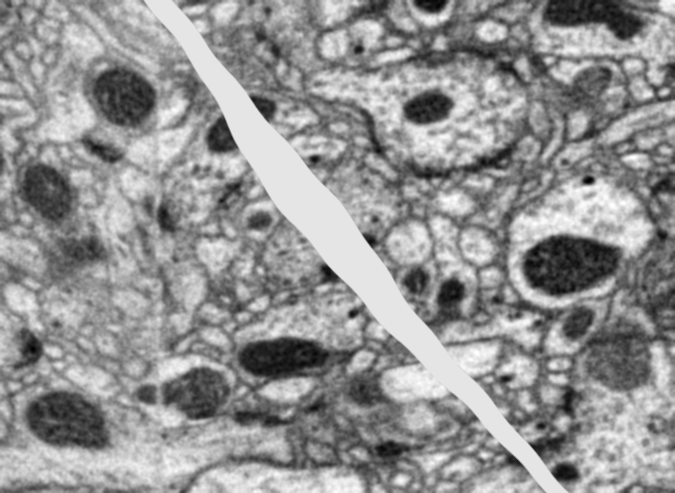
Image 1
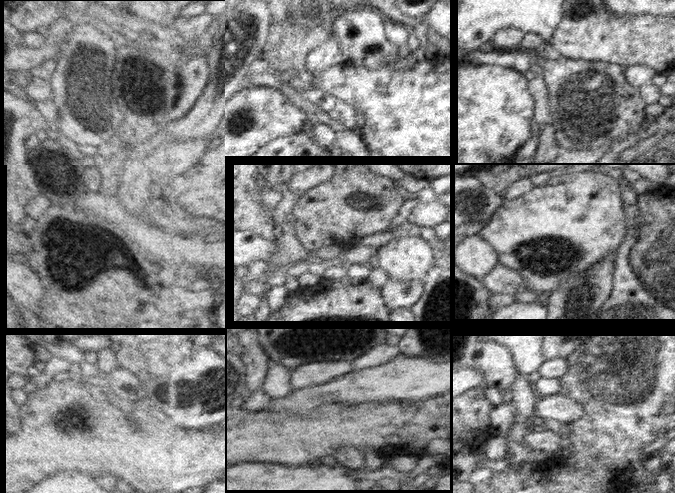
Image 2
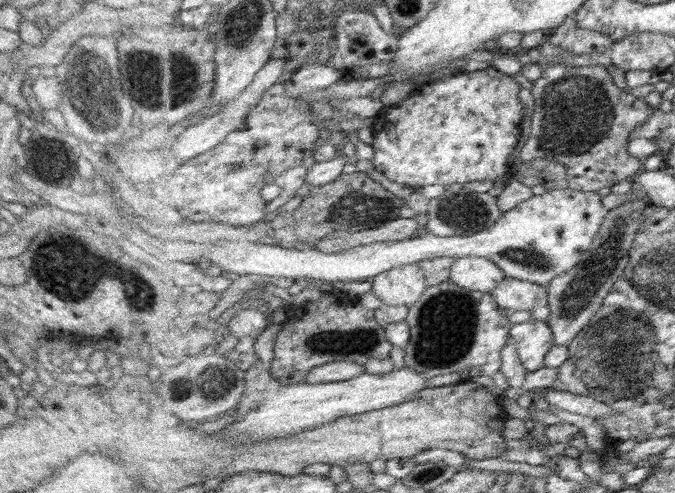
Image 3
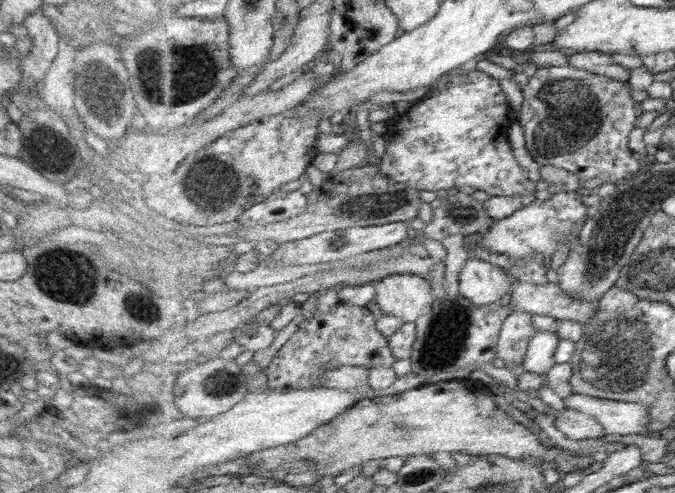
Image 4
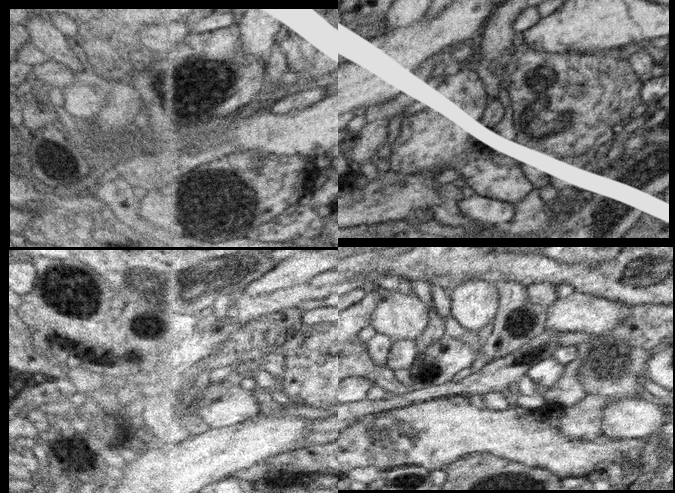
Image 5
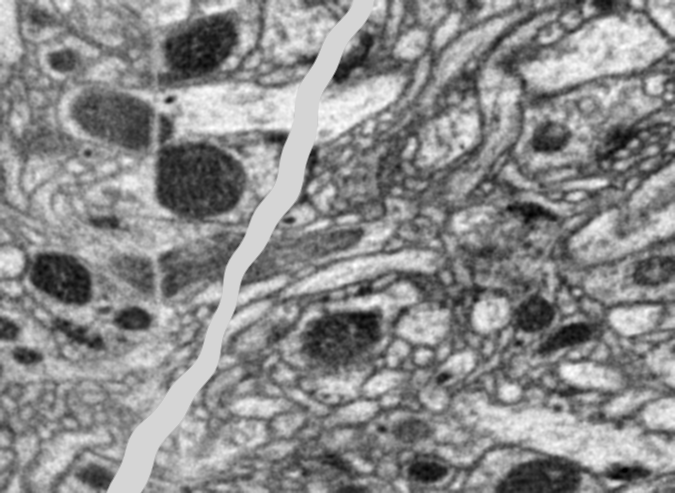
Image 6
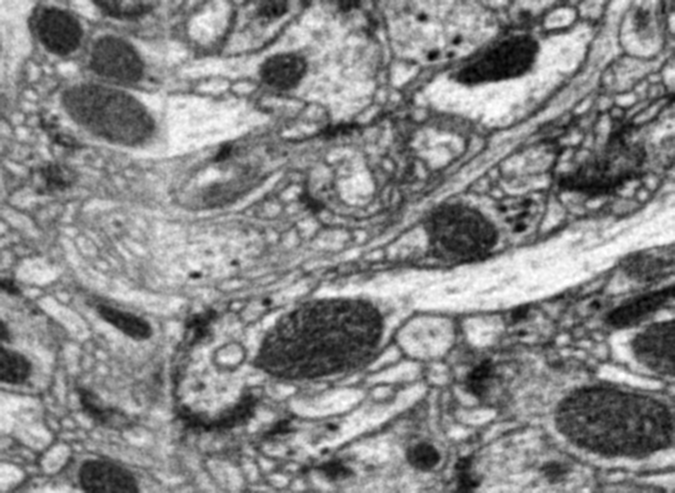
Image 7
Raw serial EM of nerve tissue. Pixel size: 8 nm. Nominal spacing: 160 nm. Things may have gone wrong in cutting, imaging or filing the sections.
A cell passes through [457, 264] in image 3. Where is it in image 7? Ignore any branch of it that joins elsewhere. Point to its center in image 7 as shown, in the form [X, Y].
[487, 331]

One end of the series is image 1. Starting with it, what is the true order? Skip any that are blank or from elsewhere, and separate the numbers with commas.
1, 2, 3, 4, 5, 6, 7

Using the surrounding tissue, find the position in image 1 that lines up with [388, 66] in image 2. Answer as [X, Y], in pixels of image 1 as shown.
[394, 69]

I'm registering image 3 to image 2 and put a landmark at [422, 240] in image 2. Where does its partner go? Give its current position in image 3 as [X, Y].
[414, 248]

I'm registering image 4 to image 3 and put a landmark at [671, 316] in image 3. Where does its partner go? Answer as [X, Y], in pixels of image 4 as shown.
[671, 316]

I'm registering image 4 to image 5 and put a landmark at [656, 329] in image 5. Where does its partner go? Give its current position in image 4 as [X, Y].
[661, 325]

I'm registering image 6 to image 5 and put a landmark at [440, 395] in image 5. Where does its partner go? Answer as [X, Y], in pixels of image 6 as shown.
[458, 390]

